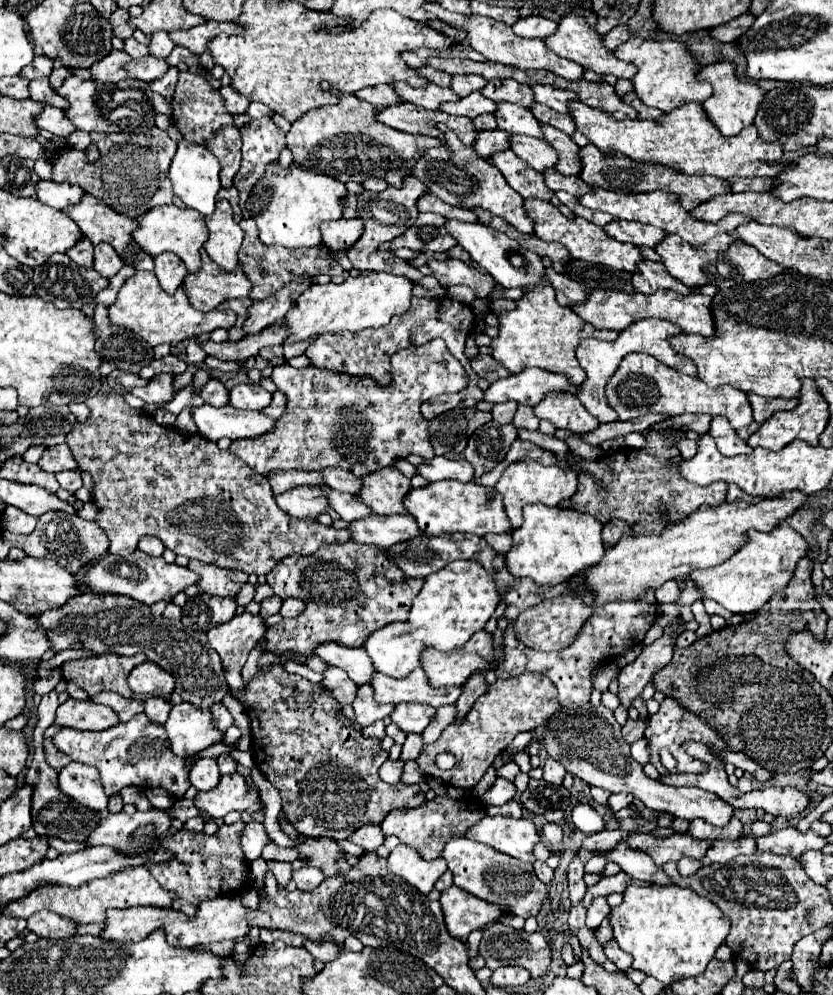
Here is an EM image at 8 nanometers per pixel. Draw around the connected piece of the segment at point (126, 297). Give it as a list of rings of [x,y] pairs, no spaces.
[[[136,272],[132,278],[126,280],[126,284],[118,292],[118,300],[110,306],[110,320],[114,324],[130,328],[150,346],[158,346],[158,344],[178,344],[182,340],[200,336],[204,332],[212,332],[216,328],[228,330],[230,326],[234,326],[236,314],[232,310],[210,310],[210,312],[196,310],[190,304],[186,290],[182,286],[176,290],[176,294],[170,296],[160,288],[154,272]]]

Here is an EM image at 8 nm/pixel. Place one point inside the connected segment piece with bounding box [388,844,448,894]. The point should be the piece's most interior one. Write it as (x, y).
(405, 861)

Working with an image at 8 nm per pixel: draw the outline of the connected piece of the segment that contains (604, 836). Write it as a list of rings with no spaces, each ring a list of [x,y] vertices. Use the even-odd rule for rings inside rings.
[[[600,830],[596,834],[590,834],[590,836],[586,836],[586,840],[578,852],[578,858],[582,862],[586,862],[590,856],[610,850],[612,846],[616,846],[616,842],[620,842],[622,838],[628,838],[628,836],[630,836],[630,832],[626,832],[626,830]]]

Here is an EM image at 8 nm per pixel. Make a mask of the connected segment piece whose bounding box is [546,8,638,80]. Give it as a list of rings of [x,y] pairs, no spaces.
[[[574,8],[572,14],[566,14],[560,22],[558,22],[558,30],[546,38],[546,46],[562,56],[562,58],[568,58],[576,64],[580,64],[584,70],[594,70],[598,74],[612,74],[616,78],[626,78],[626,80],[632,80],[634,74],[638,72],[638,68],[634,64],[628,64],[628,62],[622,62],[618,60],[606,46],[604,46],[604,38],[594,30],[596,26],[596,14],[594,12],[588,12],[588,10],[582,10],[582,8]]]

